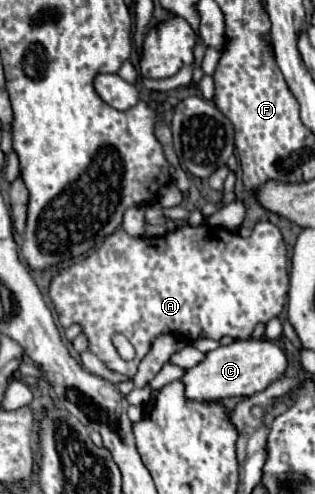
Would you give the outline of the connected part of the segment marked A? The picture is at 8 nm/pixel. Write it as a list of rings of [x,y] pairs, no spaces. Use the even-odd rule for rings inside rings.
[[[259,222],[249,238],[241,238],[235,232],[225,232],[223,228],[213,228],[209,224],[181,226],[161,238],[131,238],[123,230],[117,230],[103,240],[99,250],[57,274],[57,278],[51,282],[49,296],[63,328],[69,328],[75,322],[81,324],[83,334],[89,338],[89,350],[111,370],[133,378],[137,364],[149,352],[151,342],[159,334],[181,334],[187,340],[219,340],[223,336],[245,340],[253,334],[255,324],[269,322],[281,314],[287,288],[287,244],[283,242],[283,236],[275,224]],[[115,332],[125,334],[135,346],[137,356],[131,362],[121,360],[113,348],[111,336]]]

